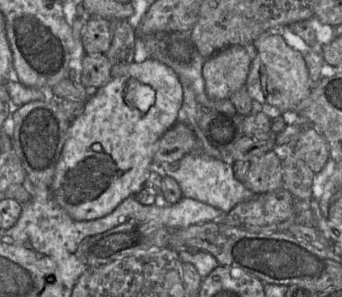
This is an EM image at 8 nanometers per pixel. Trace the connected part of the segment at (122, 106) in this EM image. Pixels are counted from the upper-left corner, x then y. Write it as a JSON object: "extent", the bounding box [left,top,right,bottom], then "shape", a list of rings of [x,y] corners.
{"extent":[50,58,183,221],"shape":[[[153,58],[133,62],[86,101],[82,112],[71,121],[67,139],[57,162],[50,190],[55,202],[76,221],[90,221],[110,214],[121,202],[145,186],[153,157],[162,136],[178,122],[183,88],[178,75]]]}

